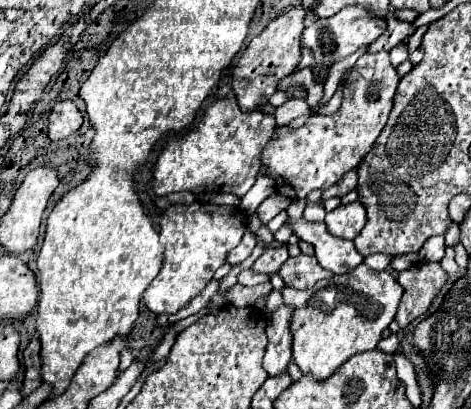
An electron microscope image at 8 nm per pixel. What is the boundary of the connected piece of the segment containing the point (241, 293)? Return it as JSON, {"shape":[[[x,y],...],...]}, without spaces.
{"shape":[[[261,283],[257,287],[243,287],[243,285],[235,285],[227,291],[225,295],[225,301],[231,303],[231,305],[237,305],[237,307],[245,307],[245,305],[253,305],[259,297],[265,297],[269,295],[271,291],[271,283]]]}

